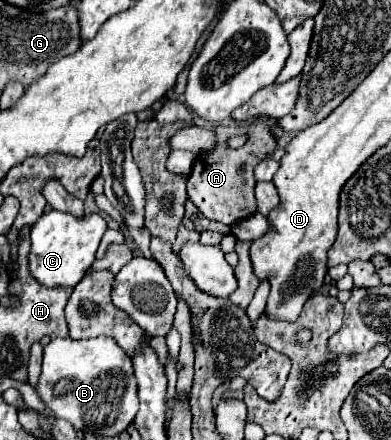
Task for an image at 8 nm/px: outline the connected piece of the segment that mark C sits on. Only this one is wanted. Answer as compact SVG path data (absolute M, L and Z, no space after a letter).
M50 210L40 216L40 220L32 226L32 250L30 250L30 272L44 286L76 286L86 268L94 262L98 244L108 228L106 218L100 212L84 214L82 218Z

